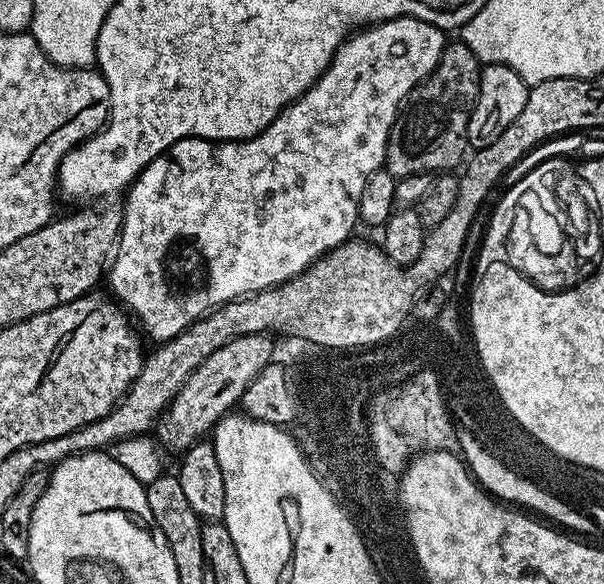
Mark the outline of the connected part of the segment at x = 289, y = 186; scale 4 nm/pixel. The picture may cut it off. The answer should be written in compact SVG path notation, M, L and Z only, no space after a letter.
M400 16L394 20L384 20L381 24L366 26L354 31L341 43L328 70L294 104L288 104L277 115L275 122L271 122L271 126L267 126L259 135L253 136L250 140L226 140L221 143L211 140L180 140L172 144L166 152L156 156L127 189L121 217L121 234L117 237L117 251L113 253L107 269L107 284L109 280L110 288L108 291L128 309L140 331L146 337L149 335L153 342L175 338L197 320L202 320L214 308L287 282L305 268L309 268L320 256L350 239L354 235L353 227L358 227L359 224L357 211L359 197L363 195L363 185L366 184L367 178L371 178L371 174L375 174L375 170L383 167L387 138L399 119L401 105L404 104L410 90L420 80L426 80L431 70L435 70L447 43L445 36L446 33L431 22L423 22L410 16Z

